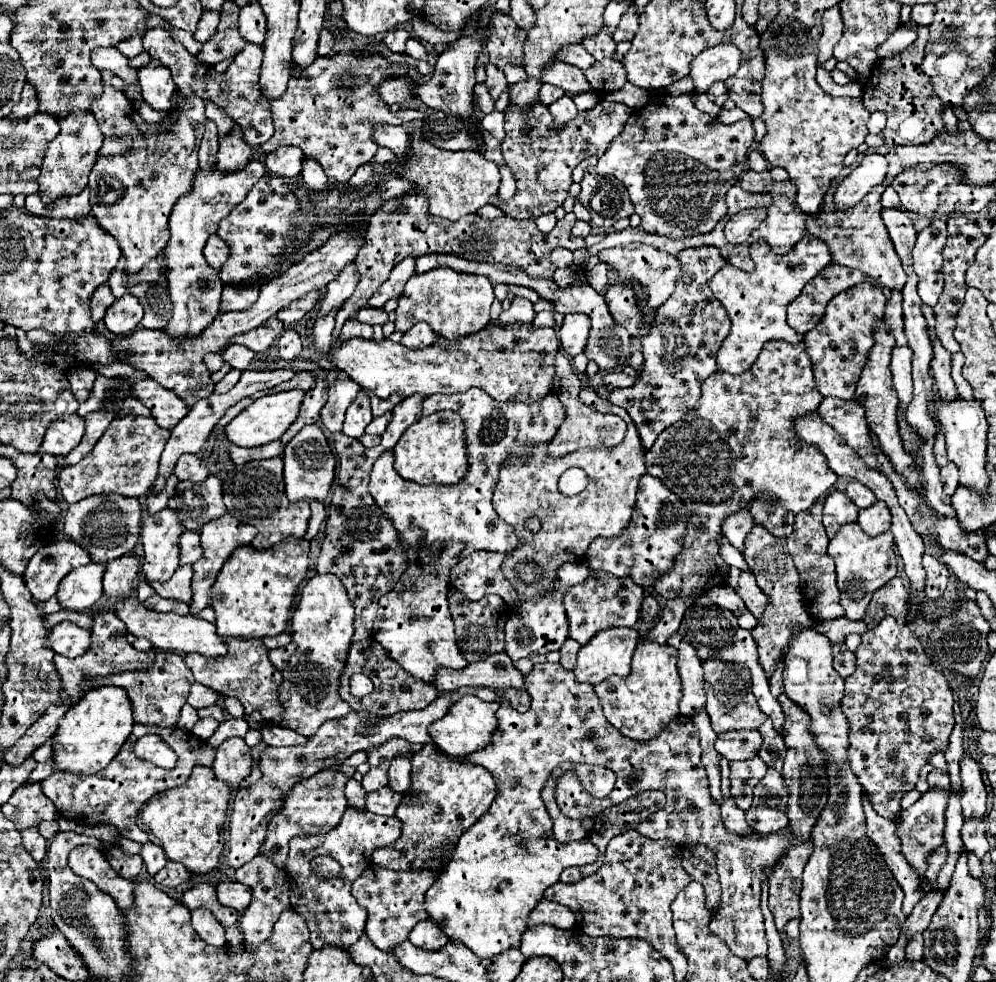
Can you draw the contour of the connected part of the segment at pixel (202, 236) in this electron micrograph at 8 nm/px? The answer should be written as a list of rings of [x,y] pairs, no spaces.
[[[251,159],[245,169],[235,173],[221,173],[217,169],[199,169],[193,179],[193,187],[185,197],[179,197],[177,205],[169,217],[169,231],[171,237],[167,247],[163,249],[165,255],[165,277],[173,301],[173,317],[167,325],[167,333],[173,337],[191,337],[199,335],[217,315],[219,315],[219,301],[223,291],[223,281],[215,269],[211,269],[203,257],[203,245],[211,233],[217,231],[217,225],[223,217],[231,213],[239,201],[243,201],[249,189],[263,177],[267,167],[259,159]]]

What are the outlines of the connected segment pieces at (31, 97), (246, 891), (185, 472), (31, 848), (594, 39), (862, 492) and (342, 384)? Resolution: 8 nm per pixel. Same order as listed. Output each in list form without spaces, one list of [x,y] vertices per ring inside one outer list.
[[[25,83],[25,89],[21,91],[21,101],[13,107],[13,113],[15,117],[27,117],[31,113],[37,111],[37,91],[33,89],[33,85]]]
[[[225,881],[217,885],[217,899],[223,907],[233,907],[243,913],[251,901],[251,889],[239,881]]]
[[[183,455],[175,465],[175,475],[179,477],[179,481],[187,479],[193,483],[201,483],[209,477],[209,471],[205,463],[199,459],[199,455]]]
[[[29,827],[25,831],[21,831],[23,837],[23,847],[31,853],[31,857],[35,861],[43,861],[45,853],[47,853],[47,841],[45,837],[37,831],[37,827]]]
[[[601,29],[595,35],[585,37],[585,41],[581,41],[581,45],[595,57],[595,61],[611,57],[615,53],[615,47],[617,47],[617,43],[611,39],[611,35],[605,29]]]
[[[851,481],[851,483],[847,485],[847,491],[845,491],[845,493],[851,497],[851,501],[853,501],[859,509],[871,507],[871,505],[877,501],[877,497],[873,495],[873,491],[871,491],[869,487],[861,485],[859,481]]]
[[[337,379],[333,385],[329,385],[329,397],[321,409],[321,421],[331,433],[341,431],[347,405],[357,397],[359,391],[361,387],[351,379]]]

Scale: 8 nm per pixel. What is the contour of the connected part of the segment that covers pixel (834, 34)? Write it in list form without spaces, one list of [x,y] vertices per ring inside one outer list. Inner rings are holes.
[[[831,7],[823,13],[823,33],[819,37],[819,53],[817,53],[817,63],[823,65],[827,59],[831,59],[833,55],[833,47],[837,45],[837,41],[843,35],[843,21],[841,21],[841,13],[839,7]]]

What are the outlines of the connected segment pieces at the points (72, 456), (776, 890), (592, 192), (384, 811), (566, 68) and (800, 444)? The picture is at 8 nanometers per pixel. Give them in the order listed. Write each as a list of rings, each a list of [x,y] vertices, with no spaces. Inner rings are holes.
[[[89,413],[85,415],[85,435],[81,443],[63,459],[63,465],[75,465],[79,463],[99,441],[99,437],[105,433],[109,423],[113,421],[113,413]]]
[[[811,843],[791,845],[785,857],[781,857],[781,861],[775,865],[773,873],[768,878],[768,906],[773,913],[775,926],[781,935],[783,946],[788,944],[784,925],[791,919],[799,917],[797,887],[801,891],[801,873],[803,873],[803,867],[807,865],[811,851],[813,851]]]
[[[593,167],[585,169],[581,187],[579,201],[591,211],[591,223],[597,227],[609,229],[617,219],[629,219],[635,213],[625,185],[613,177],[597,175]]]
[[[383,787],[383,789],[379,789],[379,791],[367,793],[367,809],[369,809],[371,813],[377,813],[377,815],[393,817],[397,805],[401,803],[401,797],[403,797],[401,793],[393,793],[393,789]]]
[[[549,61],[549,65],[545,67],[545,73],[541,73],[541,81],[561,87],[565,91],[573,91],[573,95],[591,91],[591,85],[587,83],[583,71],[561,61]]]
[[[769,341],[765,343],[757,361],[745,373],[713,373],[703,381],[697,405],[689,409],[681,421],[665,429],[653,447],[645,453],[647,473],[659,477],[685,503],[689,511],[681,553],[675,557],[673,567],[653,583],[655,593],[665,599],[687,599],[697,593],[705,595],[715,585],[725,583],[729,567],[719,557],[717,543],[721,535],[721,523],[729,513],[745,509],[753,495],[761,491],[775,493],[785,509],[791,513],[801,513],[835,485],[837,475],[829,469],[825,455],[819,449],[813,449],[813,445],[805,445],[805,441],[799,437],[793,437],[793,429],[789,429],[789,425],[793,425],[793,417],[799,417],[801,413],[817,413],[817,405],[821,405],[821,401],[823,397],[813,381],[811,361],[805,353],[803,341],[797,345],[787,341]]]

